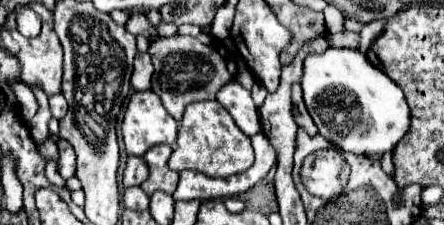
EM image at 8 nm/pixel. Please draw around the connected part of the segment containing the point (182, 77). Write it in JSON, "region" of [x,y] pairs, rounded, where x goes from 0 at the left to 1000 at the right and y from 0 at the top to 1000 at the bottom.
{"region":[[[455,142],[441,169],[405,151],[383,169],[347,169],[333,231],[347,276],[342,400],[360,427],[392,533],[405,533],[414,480],[432,453],[486,444],[486,409],[532,338],[527,249],[477,151]]]}

